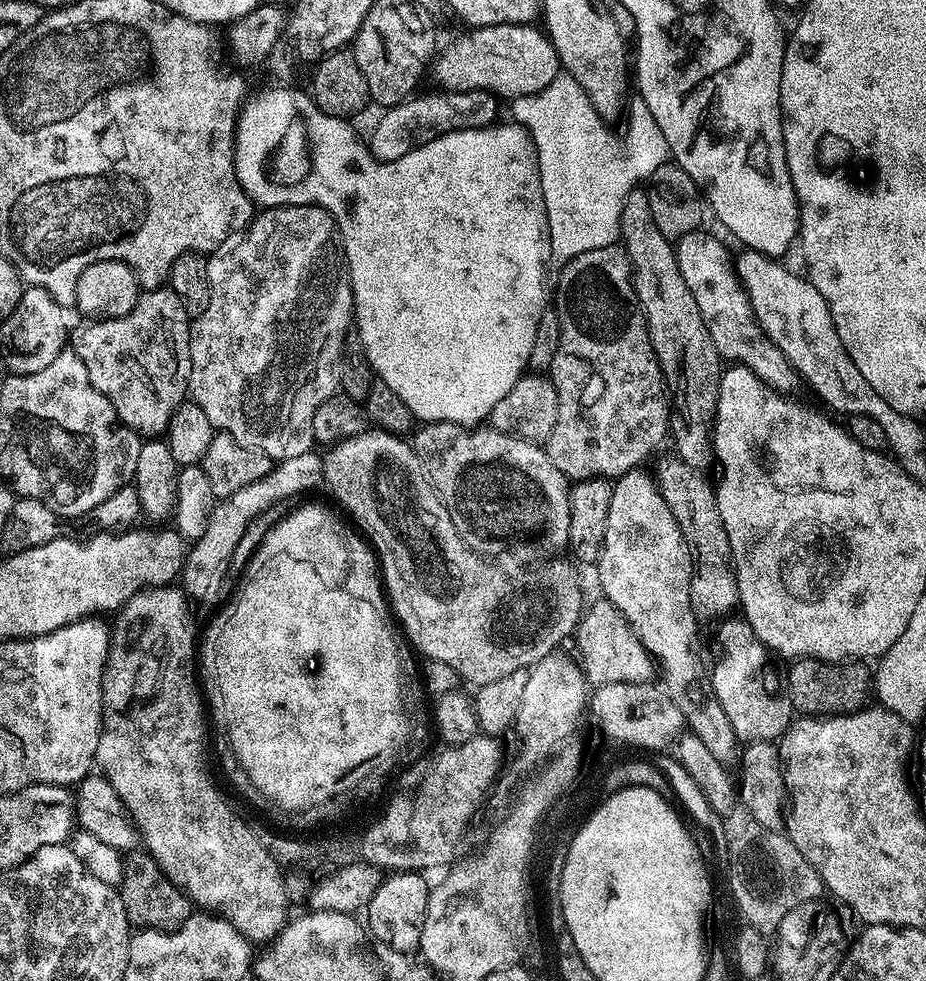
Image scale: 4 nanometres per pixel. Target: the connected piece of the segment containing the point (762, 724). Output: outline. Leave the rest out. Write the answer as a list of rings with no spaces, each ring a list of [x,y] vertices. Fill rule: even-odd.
[[[743,618],[731,620],[724,622],[729,624],[719,625],[724,653],[720,661],[710,668],[712,693],[718,698],[722,710],[726,710],[726,718],[730,718],[730,726],[734,726],[734,734],[741,742],[779,741],[794,719],[785,677],[781,669],[779,672],[772,665],[770,649],[756,637],[748,621]]]

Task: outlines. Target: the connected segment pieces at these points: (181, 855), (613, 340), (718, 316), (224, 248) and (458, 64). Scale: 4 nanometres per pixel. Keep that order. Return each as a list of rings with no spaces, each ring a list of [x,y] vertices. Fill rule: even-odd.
[[[145,586],[141,588],[139,592],[129,598],[123,608],[115,613],[114,619],[116,621],[111,621],[108,657],[104,662],[103,676],[102,703],[105,708],[103,709],[95,763],[103,776],[108,779],[110,786],[117,792],[118,798],[124,805],[124,811],[132,824],[135,825],[139,839],[148,855],[156,859],[156,865],[167,874],[170,882],[174,882],[179,888],[184,889],[185,896],[192,901],[197,909],[229,920],[253,945],[264,946],[276,939],[290,919],[288,896],[284,893],[284,880],[280,877],[282,869],[265,848],[263,839],[260,836],[256,837],[248,829],[247,822],[224,801],[223,794],[216,789],[216,784],[212,781],[211,774],[208,773],[208,752],[204,749],[206,704],[202,699],[201,685],[198,683],[198,628],[196,632],[196,624],[192,621],[192,612],[188,609],[190,600],[184,588],[172,587],[176,586]]]
[[[619,243],[602,246],[602,250],[586,250],[586,254],[578,254],[578,258],[563,261],[560,277],[554,284],[554,304],[556,300],[556,324],[560,327],[560,337],[556,340],[556,349],[552,352],[552,372],[550,379],[558,394],[558,422],[554,422],[554,430],[550,430],[550,438],[546,442],[546,451],[550,462],[558,466],[558,470],[568,477],[569,481],[591,480],[593,478],[619,478],[631,468],[641,467],[644,459],[659,446],[670,432],[670,393],[666,387],[664,371],[660,368],[658,358],[654,354],[652,339],[648,333],[648,323],[644,317],[644,309],[636,290],[632,286],[632,263],[628,261],[628,251]]]
[[[704,231],[686,234],[675,241],[674,247],[678,270],[682,270],[682,278],[686,278],[686,286],[690,286],[694,302],[698,302],[698,310],[702,310],[702,322],[706,322],[706,330],[710,330],[714,346],[725,361],[750,369],[759,380],[776,391],[795,393],[795,388],[801,387],[802,379],[786,354],[765,334],[756,320],[756,311],[752,308],[748,292],[736,273],[733,253],[728,253],[727,246],[718,237]]]
[[[291,202],[281,204],[279,208],[266,208],[257,211],[241,232],[230,234],[208,256],[208,277],[210,278],[210,302],[200,316],[190,324],[190,374],[188,391],[191,403],[202,406],[206,418],[210,418],[213,429],[234,437],[239,444],[253,448],[270,457],[274,462],[295,458],[297,454],[313,451],[312,427],[314,410],[326,402],[326,398],[337,395],[338,369],[341,365],[341,352],[344,351],[344,339],[347,328],[354,324],[352,306],[352,280],[348,277],[348,261],[344,259],[344,246],[340,227],[335,217],[318,204]]]
[[[491,24],[465,31],[465,36],[444,52],[443,87],[450,92],[491,92],[497,98],[540,92],[562,69],[551,40],[537,28],[532,24]]]

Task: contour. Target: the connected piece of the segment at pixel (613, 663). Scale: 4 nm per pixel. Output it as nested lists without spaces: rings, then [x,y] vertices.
[[[597,599],[597,604],[587,605],[580,617],[576,639],[580,646],[585,677],[592,686],[601,684],[647,684],[653,679],[654,657],[644,648],[635,629],[609,600]]]

